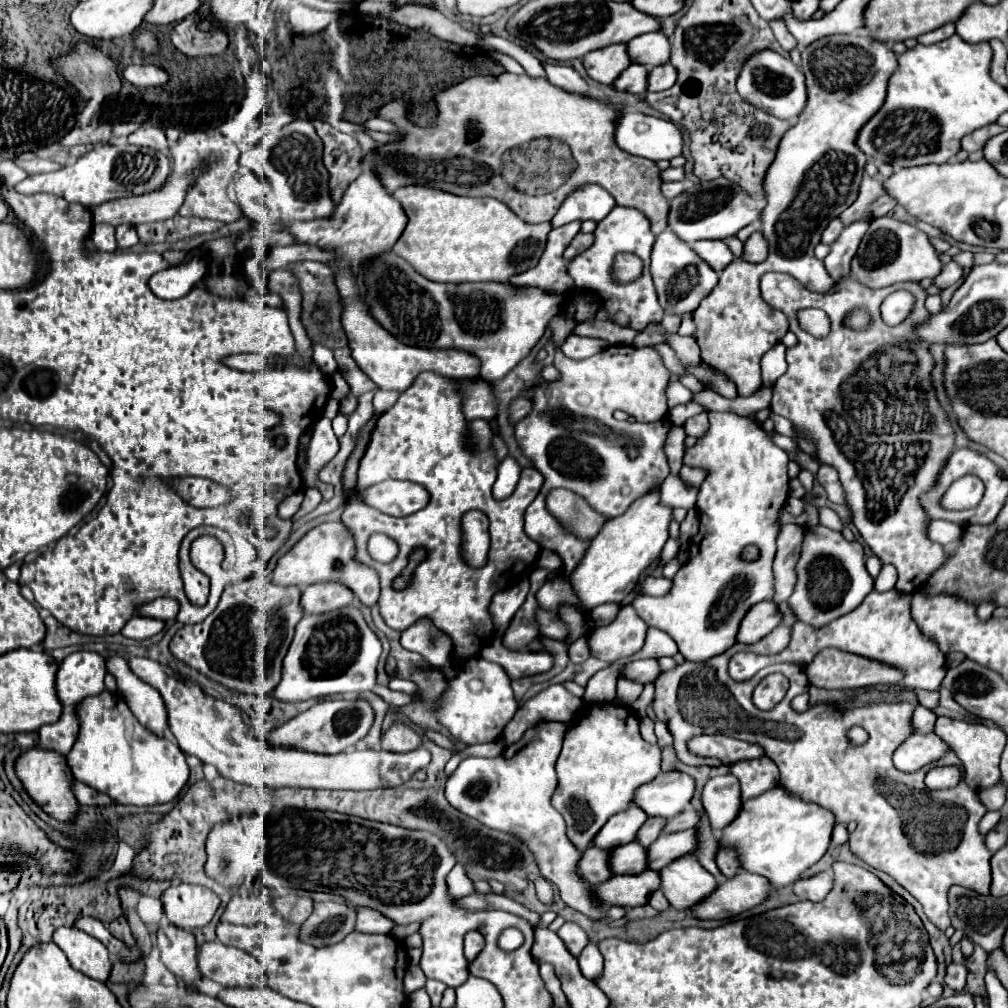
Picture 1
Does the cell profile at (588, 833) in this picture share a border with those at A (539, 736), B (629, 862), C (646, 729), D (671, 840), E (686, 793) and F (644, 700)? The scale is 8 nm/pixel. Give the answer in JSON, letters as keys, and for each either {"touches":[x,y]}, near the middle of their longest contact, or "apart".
{"A":{"touches":[555,807]},"B":"apart","C":{"touches":[641,735]},"D":"apart","E":{"touches":[643,785]},"F":{"touches":[635,712]}}

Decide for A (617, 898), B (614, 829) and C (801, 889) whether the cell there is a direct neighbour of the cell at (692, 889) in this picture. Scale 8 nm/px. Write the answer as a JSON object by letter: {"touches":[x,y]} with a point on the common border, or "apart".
{"A":{"touches":[659,879]},"B":"apart","C":"apart"}

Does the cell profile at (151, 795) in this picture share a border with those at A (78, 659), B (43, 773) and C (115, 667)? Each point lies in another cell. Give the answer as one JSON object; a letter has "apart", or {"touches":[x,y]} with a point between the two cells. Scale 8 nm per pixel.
{"A":{"touches":[89,696]},"B":{"touches":[69,766]},"C":{"touches":[137,719]}}

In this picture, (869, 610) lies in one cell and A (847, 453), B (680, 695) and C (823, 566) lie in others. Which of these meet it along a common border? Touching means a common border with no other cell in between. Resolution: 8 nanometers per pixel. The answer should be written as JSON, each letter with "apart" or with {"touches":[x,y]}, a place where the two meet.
{"A":{"touches":[903,591]},"B":{"touches":[762,654]},"C":{"touches":[836,618]}}

